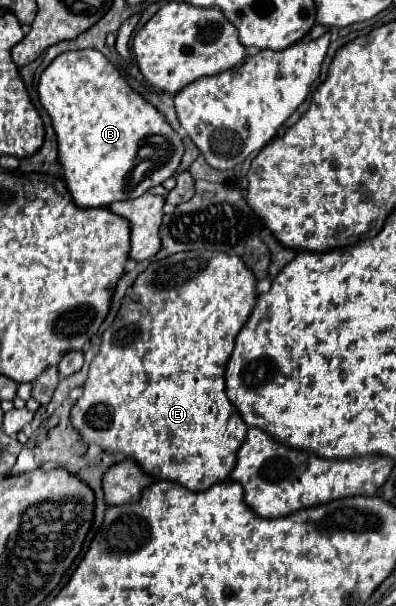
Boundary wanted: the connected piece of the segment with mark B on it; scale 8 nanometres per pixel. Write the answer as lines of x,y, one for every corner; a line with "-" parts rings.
79,49
57,55
41,73
37,93
41,105
51,117
53,131
57,135
57,159
63,181
77,207
107,207
115,201
141,197
151,187
169,179
179,167
183,155
181,137
151,103
127,85
103,53
95,49

